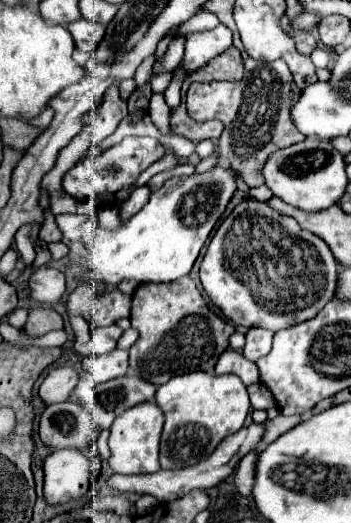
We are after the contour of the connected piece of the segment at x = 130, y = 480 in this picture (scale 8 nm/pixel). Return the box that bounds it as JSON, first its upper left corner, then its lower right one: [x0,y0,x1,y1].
[107,425,263,503]

